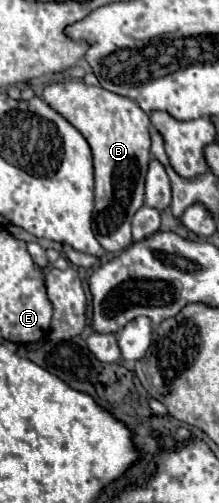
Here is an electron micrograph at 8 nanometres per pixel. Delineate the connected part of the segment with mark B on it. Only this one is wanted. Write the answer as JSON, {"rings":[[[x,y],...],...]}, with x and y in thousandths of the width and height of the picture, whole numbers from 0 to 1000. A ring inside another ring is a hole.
{"rings":[[[338,157],[219,169],[192,197],[402,280],[429,308],[438,356],[429,467],[493,503],[566,499],[603,487],[603,427],[658,408],[658,352],[685,320],[685,233],[612,197]]]}

